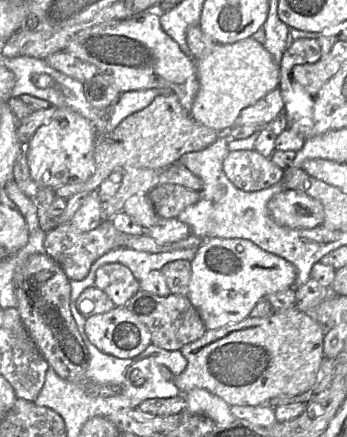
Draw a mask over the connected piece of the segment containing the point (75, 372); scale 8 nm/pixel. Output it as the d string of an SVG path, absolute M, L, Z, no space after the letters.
M46 253L30 255L15 271L14 291L21 322L60 378L83 384L90 396L111 397L121 393L118 384L94 383L86 377L90 355L70 311L70 279L57 262Z

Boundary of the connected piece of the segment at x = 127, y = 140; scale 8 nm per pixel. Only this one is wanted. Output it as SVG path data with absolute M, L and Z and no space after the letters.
M175 93L158 95L146 108L135 112L121 121L113 130L96 130L94 145L95 172L87 180L55 188L55 197L67 200L80 192L96 192L101 183L114 169L146 168L162 170L191 152L204 150L218 137L244 139L265 125L233 125L229 130L217 132L195 121L186 111Z

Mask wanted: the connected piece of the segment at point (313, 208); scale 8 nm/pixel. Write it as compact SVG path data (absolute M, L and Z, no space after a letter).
M285 189L274 195L267 208L272 219L292 229L312 229L322 225L324 207L318 200L303 192Z

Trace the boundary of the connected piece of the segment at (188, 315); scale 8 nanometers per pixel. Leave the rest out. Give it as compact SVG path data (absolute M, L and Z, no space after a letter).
M140 289L124 307L147 327L151 334L151 344L165 350L180 350L186 344L200 339L207 331L198 311L185 296L172 293L158 296Z

